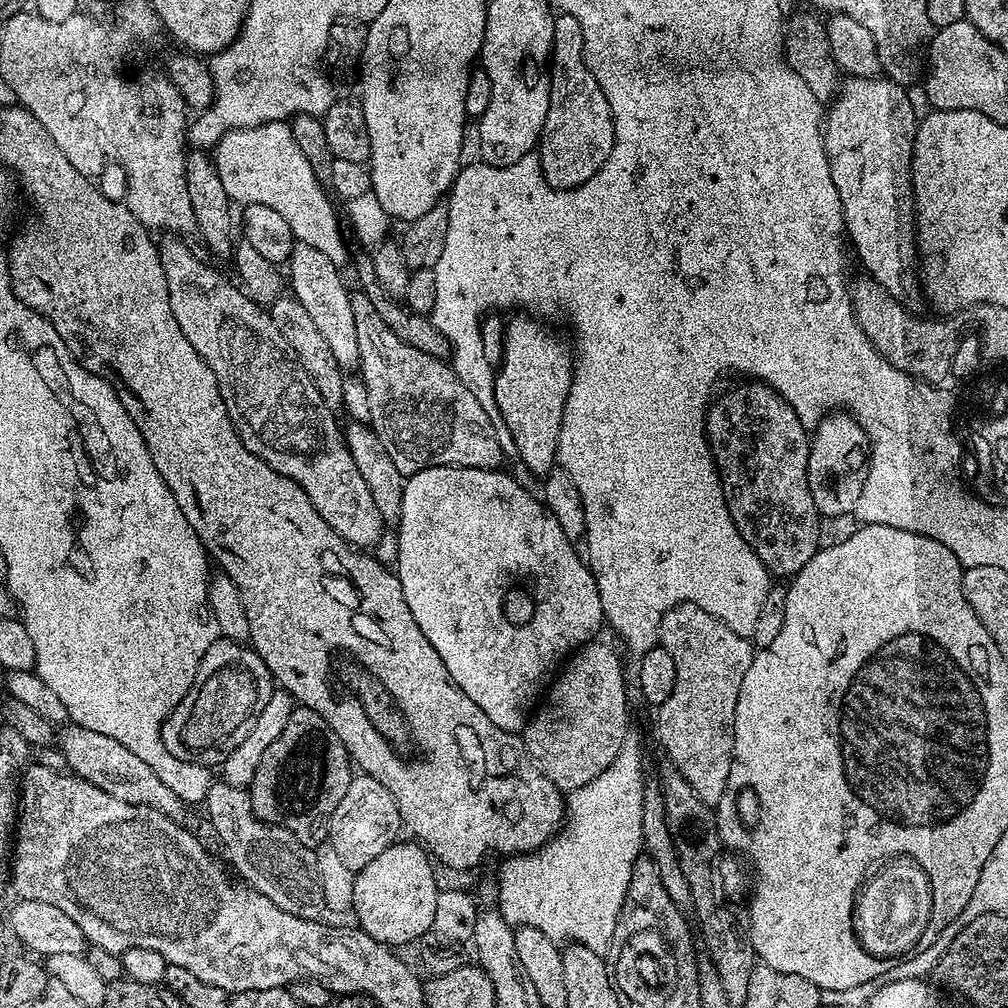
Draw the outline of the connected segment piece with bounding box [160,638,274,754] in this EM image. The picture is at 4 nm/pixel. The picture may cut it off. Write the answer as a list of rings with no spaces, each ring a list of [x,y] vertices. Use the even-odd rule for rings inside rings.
[[[223,638],[215,640],[210,650],[206,650],[188,691],[190,698],[194,700],[190,708],[190,716],[194,714],[194,718],[188,722],[188,710],[173,708],[160,726],[160,737],[164,746],[172,746],[170,754],[184,754],[186,748],[182,746],[202,746],[214,740],[220,732],[226,732],[234,724],[238,724],[246,714],[246,710],[263,710],[266,702],[270,702],[274,681],[266,662],[262,662],[260,655],[251,646],[244,652],[242,662],[240,662],[240,654],[242,654],[242,644]],[[220,682],[222,682],[222,692],[214,692],[214,686],[218,690]]]

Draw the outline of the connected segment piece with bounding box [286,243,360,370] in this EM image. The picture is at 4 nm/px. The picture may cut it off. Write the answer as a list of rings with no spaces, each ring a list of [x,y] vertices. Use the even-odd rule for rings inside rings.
[[[297,243],[289,254],[286,263],[286,280],[290,285],[291,295],[295,296],[306,311],[310,319],[318,325],[318,330],[326,337],[326,343],[334,353],[341,370],[359,369],[360,355],[358,354],[358,332],[354,326],[354,312],[350,288],[344,285],[340,272],[336,269],[337,261],[318,250],[314,246]]]

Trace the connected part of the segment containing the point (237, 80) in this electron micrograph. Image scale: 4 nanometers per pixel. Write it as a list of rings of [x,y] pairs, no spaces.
[[[247,12],[247,18],[236,37],[208,60],[212,84],[215,87],[213,102],[189,123],[187,143],[196,150],[213,149],[218,141],[233,128],[252,128],[270,121],[287,121],[293,116],[323,117],[336,99],[334,86],[320,70],[328,50],[316,48],[316,56],[264,56],[264,24],[260,32],[252,32],[252,16],[268,20],[268,12]]]

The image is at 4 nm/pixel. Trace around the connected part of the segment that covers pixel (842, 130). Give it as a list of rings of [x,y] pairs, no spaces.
[[[848,76],[841,83],[840,91],[836,93],[835,100],[827,105],[826,115],[822,120],[822,137],[824,140],[824,149],[828,155],[828,165],[830,166],[830,178],[834,178],[834,186],[838,190],[838,198],[842,202],[844,211],[844,231],[847,239],[850,241],[850,248],[856,251],[856,256],[860,259],[860,264],[864,267],[863,271],[872,277],[890,298],[894,298],[909,312],[919,313],[920,307],[925,307],[926,297],[922,291],[922,281],[918,271],[918,249],[916,247],[916,200],[912,196],[912,151],[916,141],[916,115],[914,110],[910,110],[910,98],[905,85],[896,84],[893,80],[878,76]]]

